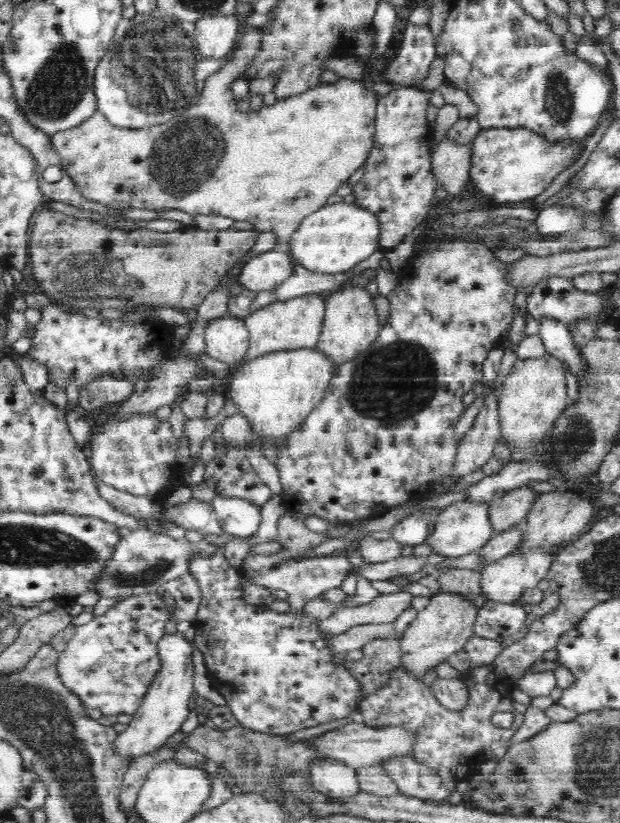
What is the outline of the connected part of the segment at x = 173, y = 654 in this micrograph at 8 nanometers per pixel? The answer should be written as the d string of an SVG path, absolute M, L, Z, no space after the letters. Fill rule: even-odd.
M180 633L165 635L158 642L158 649L162 655L165 666L163 672L156 678L156 681L142 706L133 714L133 718L121 733L116 735L112 741L113 756L117 756L121 762L125 762L125 768L132 764L146 760L146 758L158 758L160 752L168 748L168 740L182 728L182 725L191 713L188 703L193 690L193 665L190 643Z

